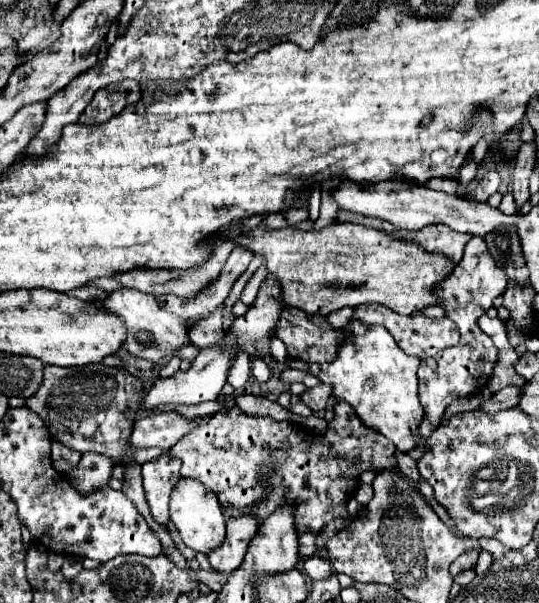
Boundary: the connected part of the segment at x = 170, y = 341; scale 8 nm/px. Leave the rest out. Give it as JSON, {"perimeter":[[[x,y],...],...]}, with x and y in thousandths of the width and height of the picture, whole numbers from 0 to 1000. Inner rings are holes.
{"perimeter":[[[223,476],[208,486],[200,486],[200,493],[193,499],[174,499],[182,509],[219,519],[230,532],[234,532],[234,562],[230,562],[230,579],[241,589],[252,592],[267,592],[278,599],[297,599],[308,595],[315,589],[323,589],[327,582],[338,589],[338,595],[360,595],[360,589],[367,589],[367,575],[360,575],[349,562],[345,562],[345,536],[338,536],[338,529],[323,529],[323,522],[301,516],[289,502],[286,489],[271,489],[249,479],[234,479]]]}

